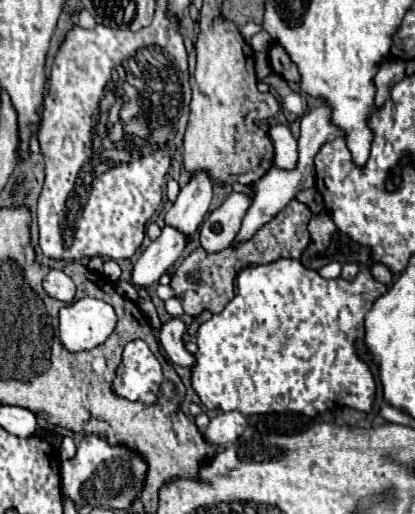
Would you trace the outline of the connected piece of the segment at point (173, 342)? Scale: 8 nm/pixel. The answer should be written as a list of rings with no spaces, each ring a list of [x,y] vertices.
[[[171,319],[169,323],[163,323],[159,341],[161,341],[167,357],[175,365],[191,369],[195,365],[195,355],[185,349],[185,345],[183,345],[183,333],[185,333],[185,325],[179,319]]]

